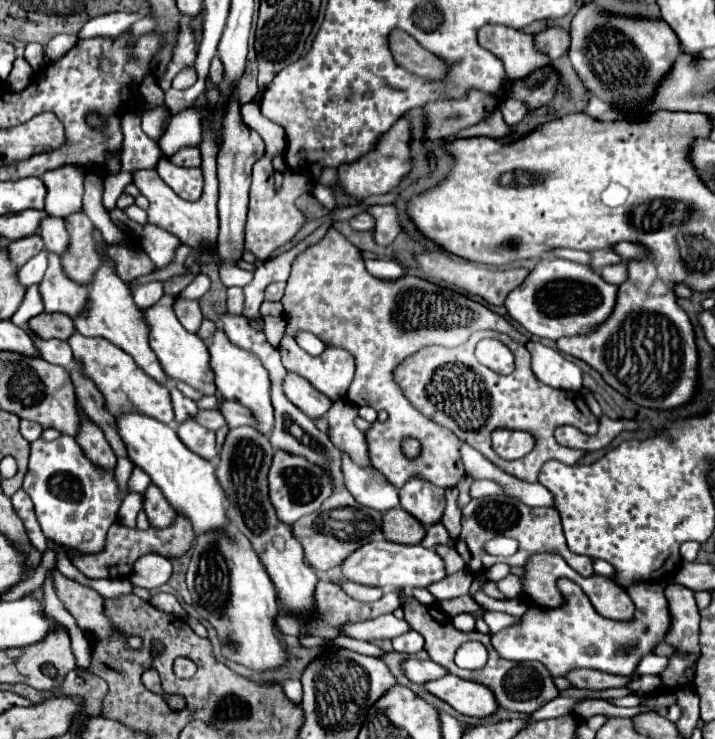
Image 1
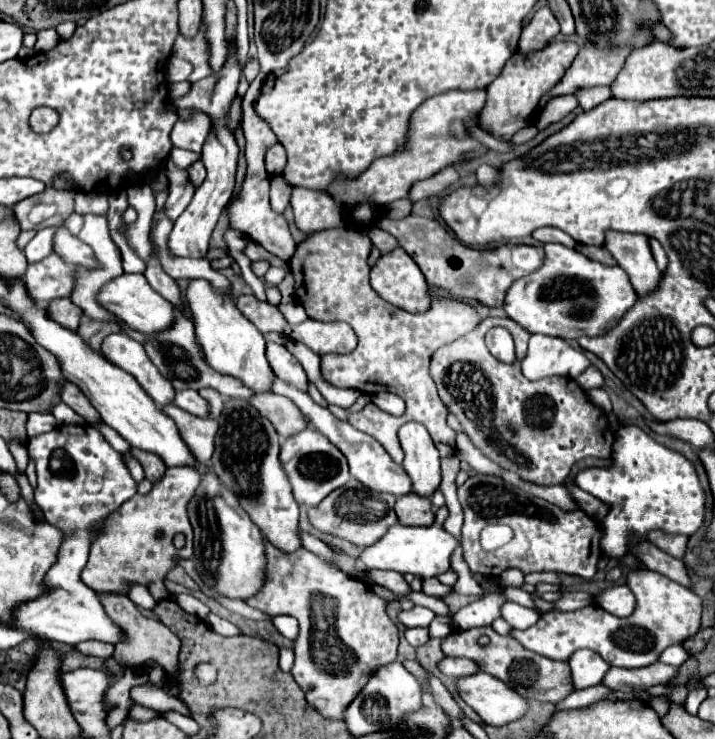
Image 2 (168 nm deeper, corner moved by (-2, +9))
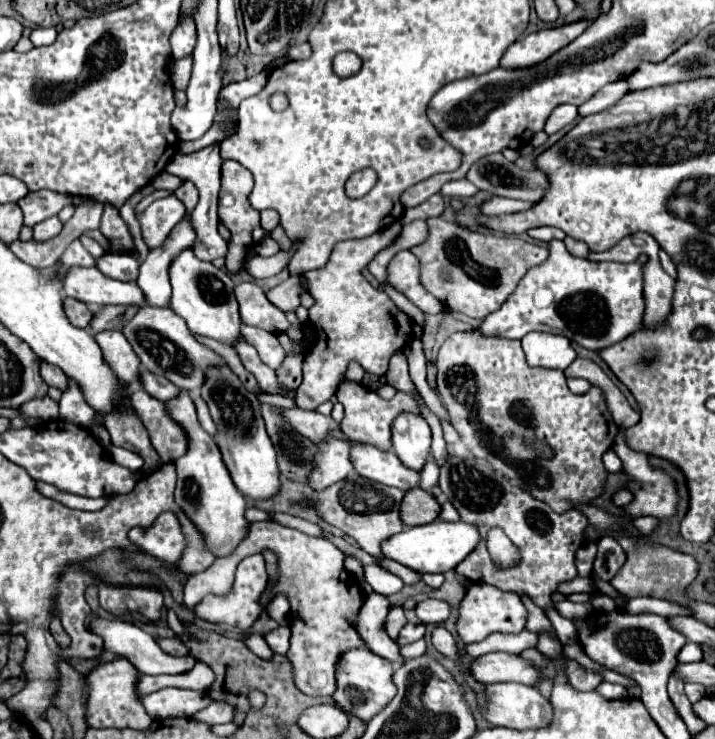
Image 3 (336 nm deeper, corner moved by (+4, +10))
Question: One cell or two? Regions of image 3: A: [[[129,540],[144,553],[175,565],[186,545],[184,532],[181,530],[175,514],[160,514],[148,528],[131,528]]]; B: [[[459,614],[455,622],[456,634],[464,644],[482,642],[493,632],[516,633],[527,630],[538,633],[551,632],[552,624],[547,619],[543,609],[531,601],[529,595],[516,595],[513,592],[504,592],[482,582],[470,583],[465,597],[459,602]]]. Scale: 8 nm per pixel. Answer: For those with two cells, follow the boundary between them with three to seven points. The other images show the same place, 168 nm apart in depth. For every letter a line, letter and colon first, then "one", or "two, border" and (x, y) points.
A: one
B: two, border (520, 595), (519, 599), (527, 613), (523, 626), (524, 629)

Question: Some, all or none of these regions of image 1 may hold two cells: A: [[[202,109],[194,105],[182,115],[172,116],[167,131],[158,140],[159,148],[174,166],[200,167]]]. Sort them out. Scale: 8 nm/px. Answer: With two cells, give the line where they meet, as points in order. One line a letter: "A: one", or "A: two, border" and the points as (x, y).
A: two, border (198, 147), (185, 145), (172, 154), (165, 156)

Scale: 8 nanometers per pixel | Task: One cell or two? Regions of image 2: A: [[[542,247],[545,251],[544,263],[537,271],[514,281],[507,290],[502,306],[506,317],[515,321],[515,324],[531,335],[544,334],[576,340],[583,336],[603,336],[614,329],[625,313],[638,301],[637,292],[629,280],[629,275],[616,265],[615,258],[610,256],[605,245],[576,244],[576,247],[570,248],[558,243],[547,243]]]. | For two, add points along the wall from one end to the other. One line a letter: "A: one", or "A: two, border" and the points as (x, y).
A: two, border (574, 248), (593, 260), (609, 265), (615, 264)

